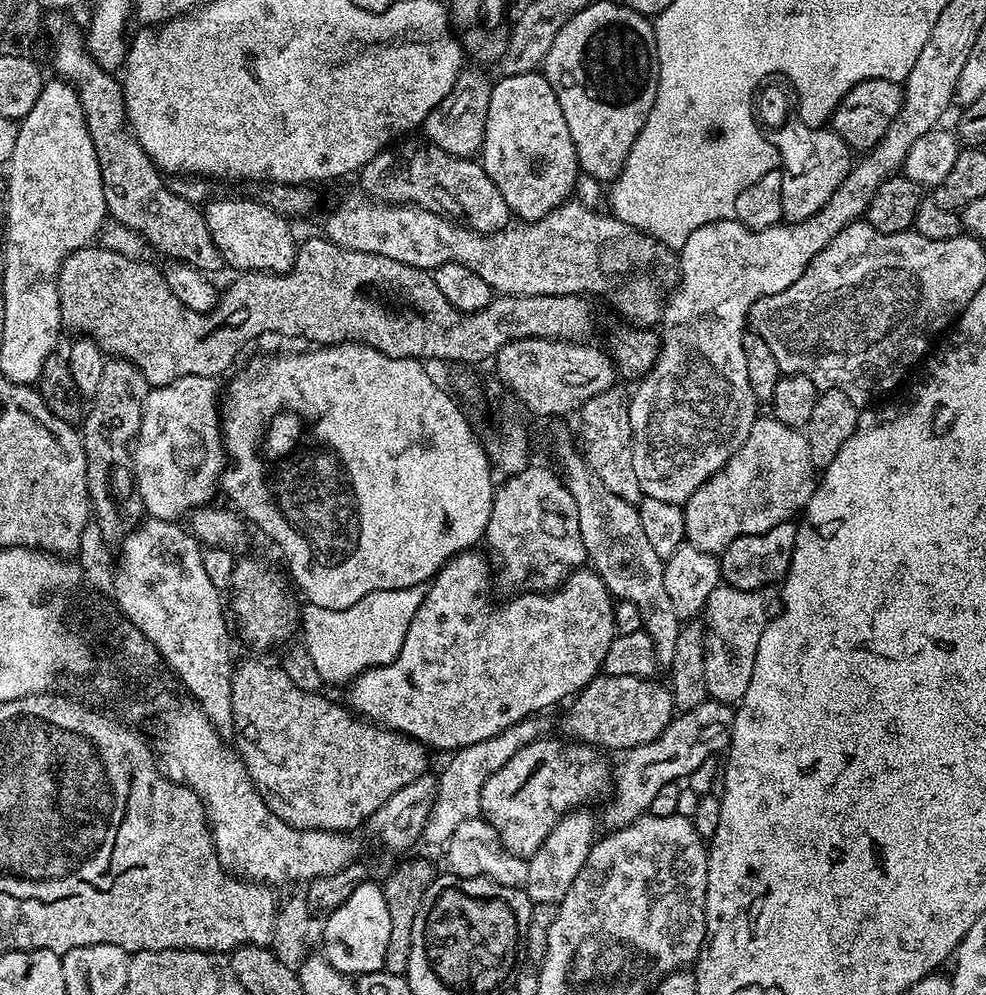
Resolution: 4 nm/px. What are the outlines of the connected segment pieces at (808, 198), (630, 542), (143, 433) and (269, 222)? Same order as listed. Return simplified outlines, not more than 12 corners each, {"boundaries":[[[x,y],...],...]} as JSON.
{"boundaries":[[[831,127],[778,134],[782,214],[809,220],[842,186],[853,149]],[[552,432],[591,567],[634,602],[657,665],[682,622],[639,507],[610,494],[574,436]],[[215,376],[152,388],[132,449],[154,519],[213,503],[226,467]],[[259,200],[203,205],[229,269],[288,272],[298,240]]]}

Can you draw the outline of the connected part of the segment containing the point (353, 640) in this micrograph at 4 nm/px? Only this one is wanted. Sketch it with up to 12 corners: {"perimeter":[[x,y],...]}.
{"perimeter":[[425,585],[302,608],[312,668],[347,685],[402,650]]}

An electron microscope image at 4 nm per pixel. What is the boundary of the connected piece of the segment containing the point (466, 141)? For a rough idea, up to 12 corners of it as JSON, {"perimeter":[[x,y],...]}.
{"perimeter":[[465,70],[427,115],[429,143],[471,159],[482,149],[493,77]]}

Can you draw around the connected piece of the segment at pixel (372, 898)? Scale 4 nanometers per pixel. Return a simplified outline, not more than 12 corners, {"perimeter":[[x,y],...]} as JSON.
{"perimeter":[[360,884],[322,924],[322,954],[349,978],[379,972],[390,910]]}

